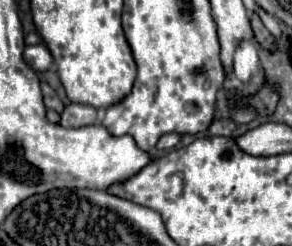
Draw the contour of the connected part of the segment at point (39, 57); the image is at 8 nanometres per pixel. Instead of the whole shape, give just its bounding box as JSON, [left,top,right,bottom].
[25,44,53,70]

